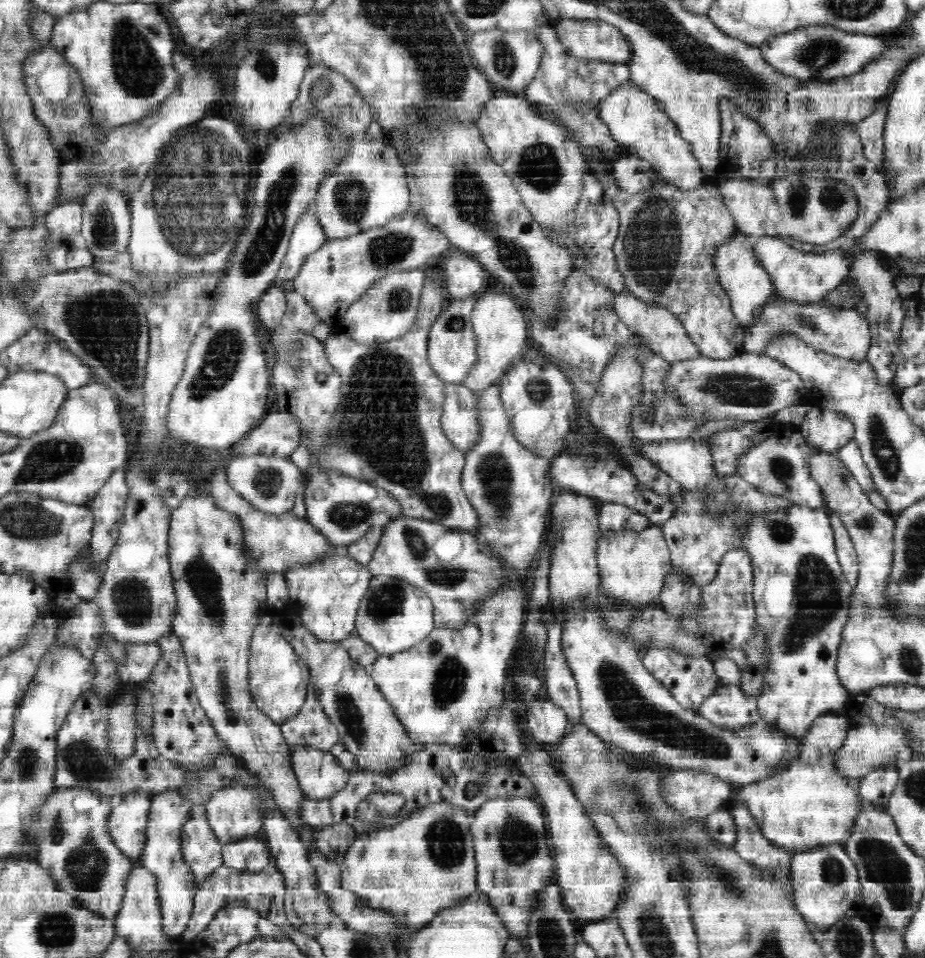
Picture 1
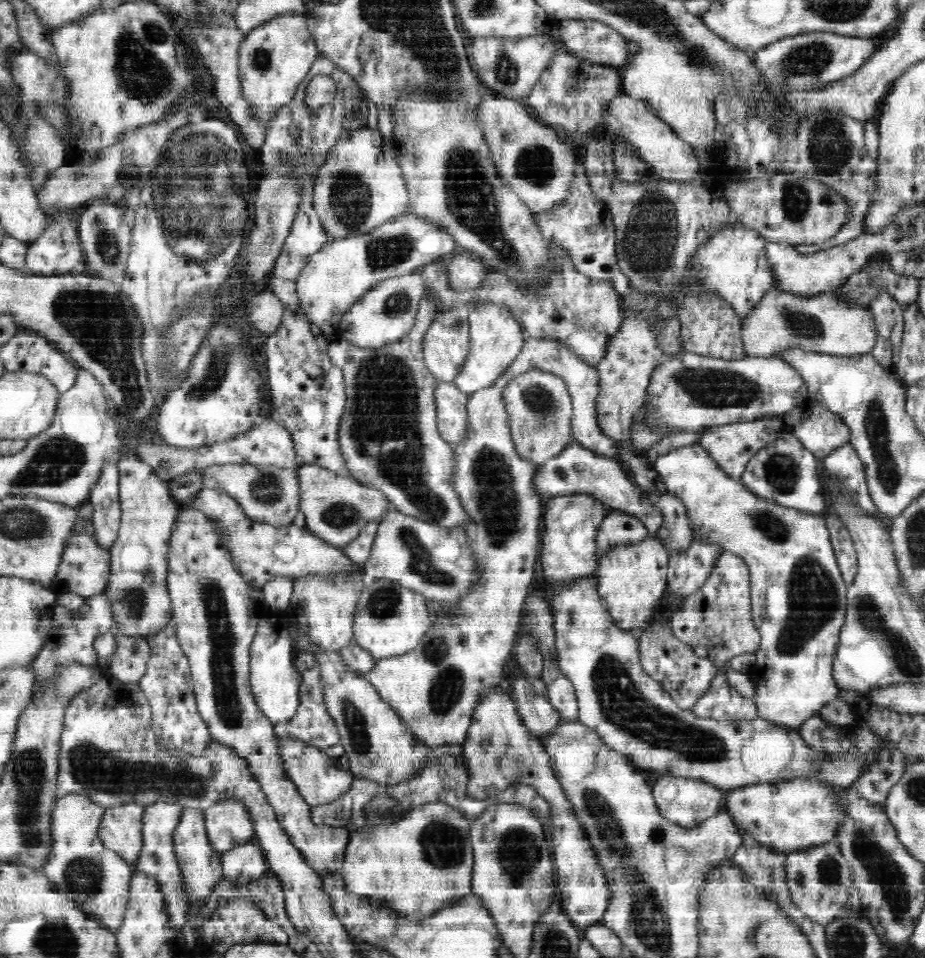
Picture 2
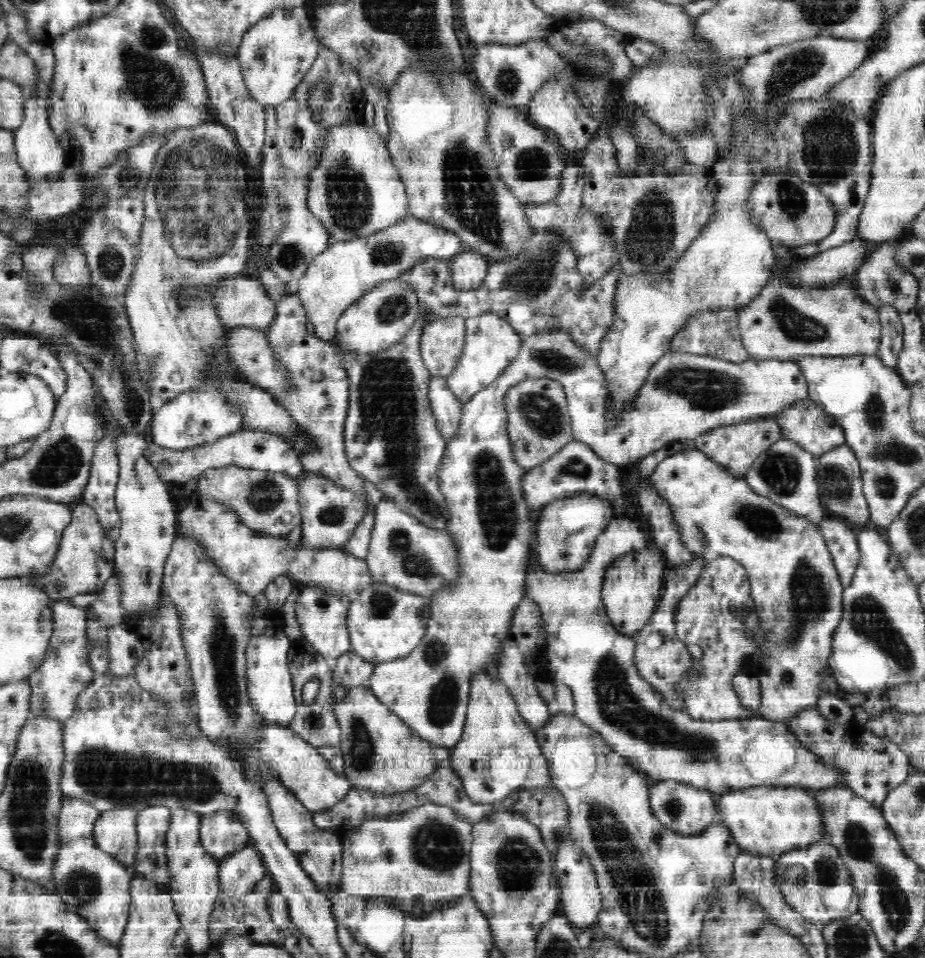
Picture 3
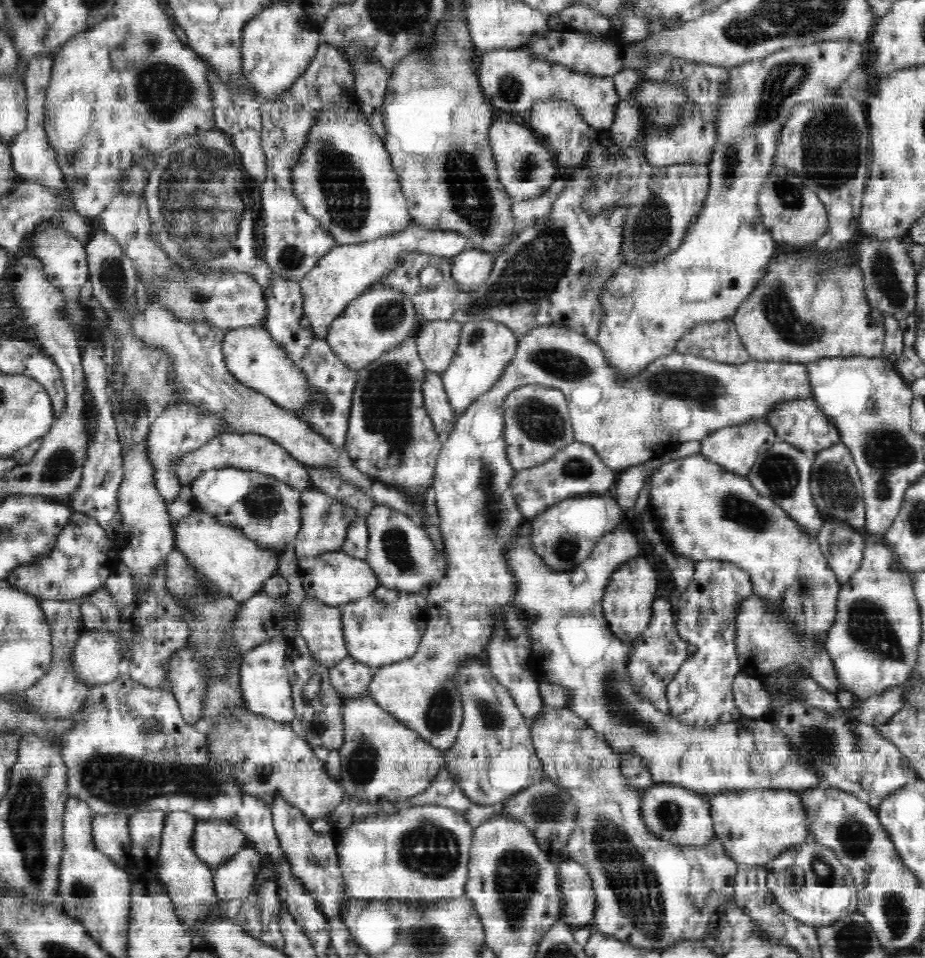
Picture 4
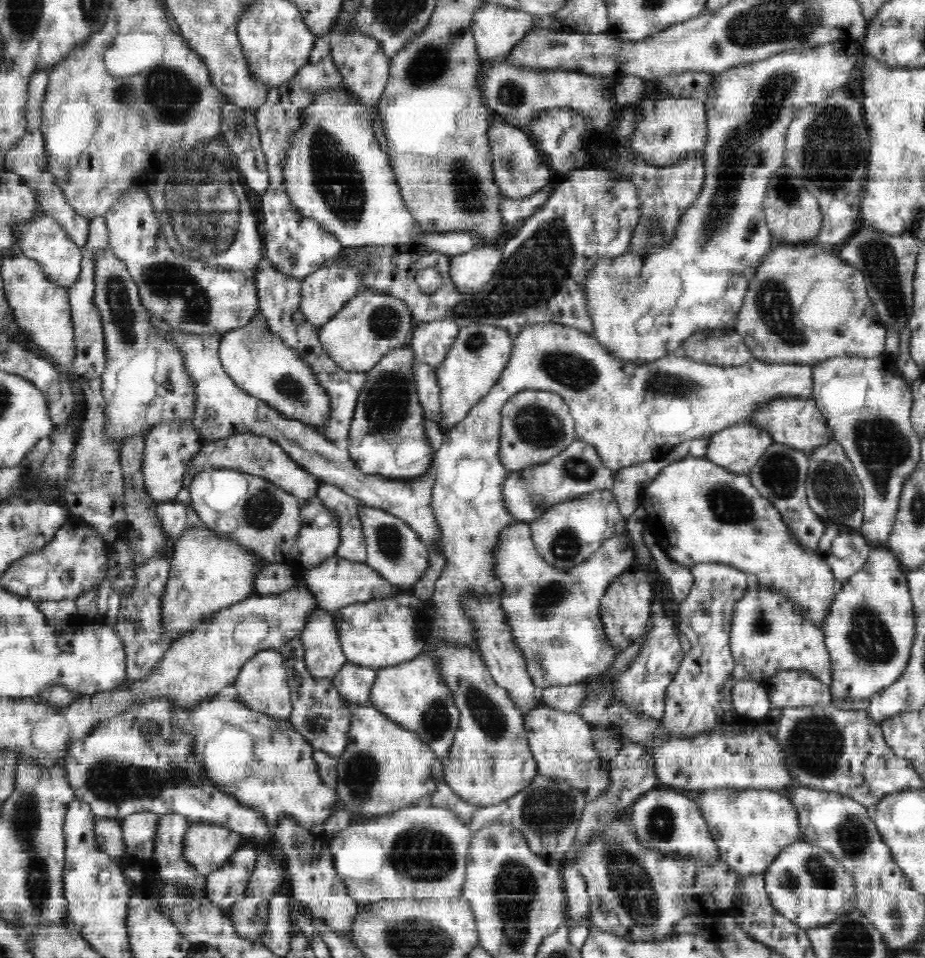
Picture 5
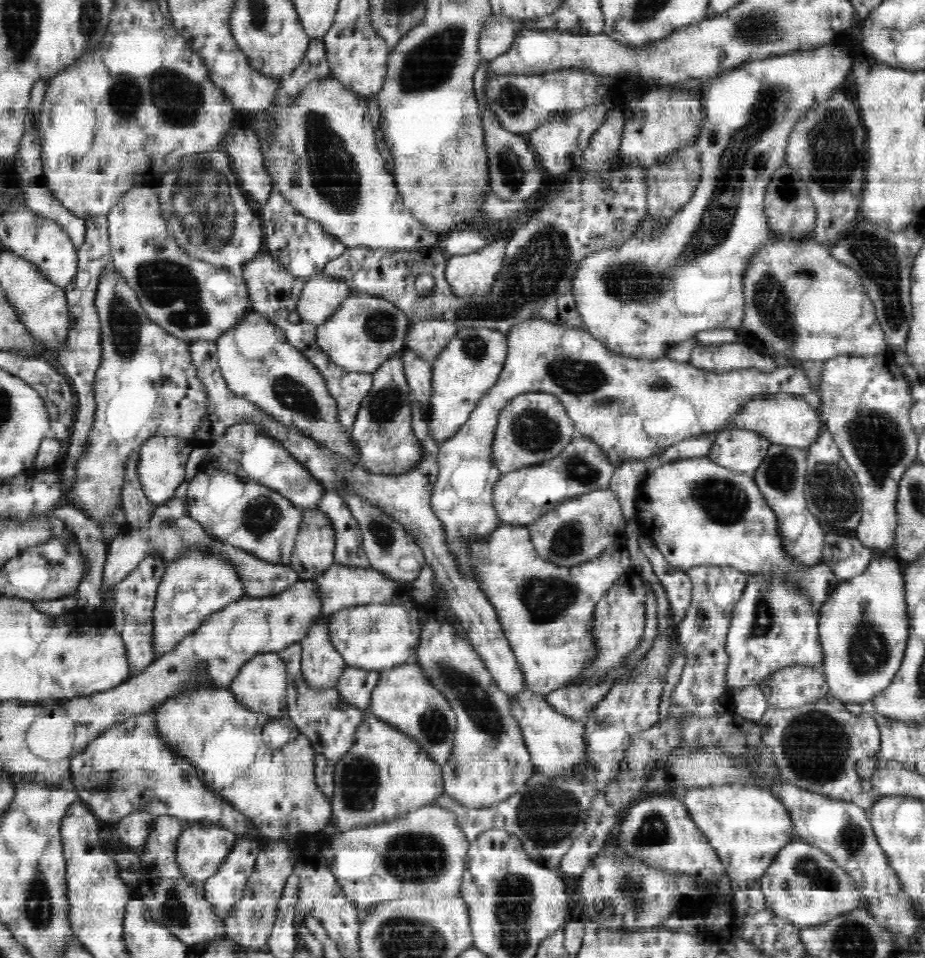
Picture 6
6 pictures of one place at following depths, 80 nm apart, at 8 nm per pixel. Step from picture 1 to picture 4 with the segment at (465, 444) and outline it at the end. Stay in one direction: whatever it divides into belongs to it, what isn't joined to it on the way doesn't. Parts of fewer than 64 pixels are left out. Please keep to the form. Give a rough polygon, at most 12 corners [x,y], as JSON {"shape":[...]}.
{"shape":[[426,371],[425,409],[437,433],[448,436],[458,414],[441,375]]}

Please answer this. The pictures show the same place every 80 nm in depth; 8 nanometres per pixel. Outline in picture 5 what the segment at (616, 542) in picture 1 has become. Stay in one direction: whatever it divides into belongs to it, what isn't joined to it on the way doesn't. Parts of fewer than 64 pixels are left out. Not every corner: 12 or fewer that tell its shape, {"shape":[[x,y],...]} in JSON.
{"shape":[[636,566],[601,598],[608,641],[626,650],[645,631],[652,582]]}

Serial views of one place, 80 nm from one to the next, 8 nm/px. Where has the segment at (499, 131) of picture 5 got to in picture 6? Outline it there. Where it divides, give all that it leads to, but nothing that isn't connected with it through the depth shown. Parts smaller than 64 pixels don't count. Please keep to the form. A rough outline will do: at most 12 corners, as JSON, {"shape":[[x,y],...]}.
{"shape":[[481,119],[489,184],[506,202],[528,200],[542,186],[526,138]]}

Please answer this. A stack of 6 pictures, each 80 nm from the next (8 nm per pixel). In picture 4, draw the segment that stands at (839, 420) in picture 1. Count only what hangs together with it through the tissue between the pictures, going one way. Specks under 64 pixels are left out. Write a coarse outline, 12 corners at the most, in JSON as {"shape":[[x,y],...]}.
{"shape":[[814,399],[780,404],[764,417],[777,441],[815,455],[840,443],[837,426],[812,432]]}

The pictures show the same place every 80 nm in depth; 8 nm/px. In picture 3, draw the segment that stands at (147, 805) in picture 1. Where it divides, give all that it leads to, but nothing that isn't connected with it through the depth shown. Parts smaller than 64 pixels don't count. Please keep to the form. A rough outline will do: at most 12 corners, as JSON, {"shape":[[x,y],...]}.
{"shape":[[137,810],[102,812],[98,849],[131,870],[138,852]]}

